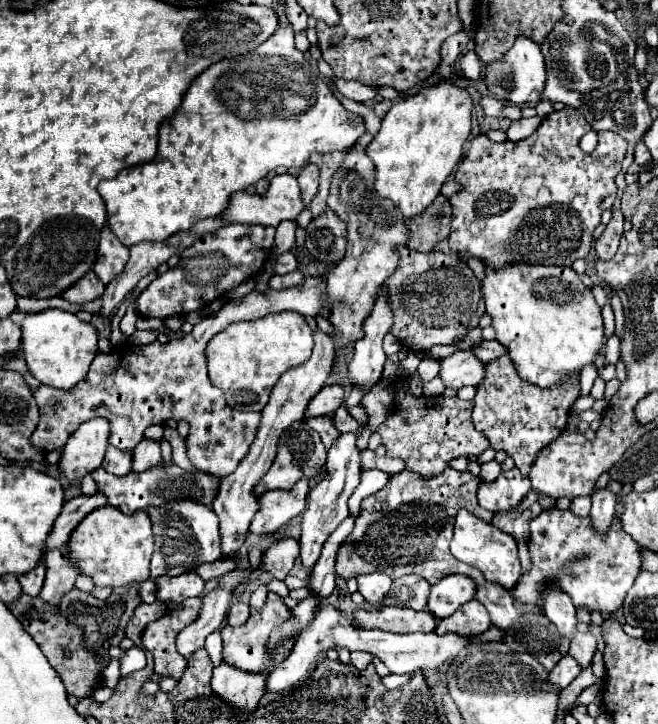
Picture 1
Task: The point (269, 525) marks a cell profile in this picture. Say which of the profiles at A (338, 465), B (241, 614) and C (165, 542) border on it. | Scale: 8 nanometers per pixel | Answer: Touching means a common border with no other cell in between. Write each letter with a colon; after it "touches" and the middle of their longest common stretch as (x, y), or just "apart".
A: touches (306, 499)
B: apart
C: apart

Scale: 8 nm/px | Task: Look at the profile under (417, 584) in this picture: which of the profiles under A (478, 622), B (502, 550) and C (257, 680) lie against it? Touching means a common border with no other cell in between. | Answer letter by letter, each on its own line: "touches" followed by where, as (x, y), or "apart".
A: apart
B: apart
C: apart

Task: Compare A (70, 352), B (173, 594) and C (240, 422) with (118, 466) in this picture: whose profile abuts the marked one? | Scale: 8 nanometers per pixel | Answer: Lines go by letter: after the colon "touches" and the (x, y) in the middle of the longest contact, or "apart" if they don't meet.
A: apart
B: apart
C: touches (119, 448)

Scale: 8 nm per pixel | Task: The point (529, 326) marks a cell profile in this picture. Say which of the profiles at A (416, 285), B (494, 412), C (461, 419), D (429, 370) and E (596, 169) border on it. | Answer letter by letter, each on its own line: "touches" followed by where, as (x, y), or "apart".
A: touches (480, 289)
B: touches (536, 383)
C: apart
D: apart
E: touches (527, 263)

